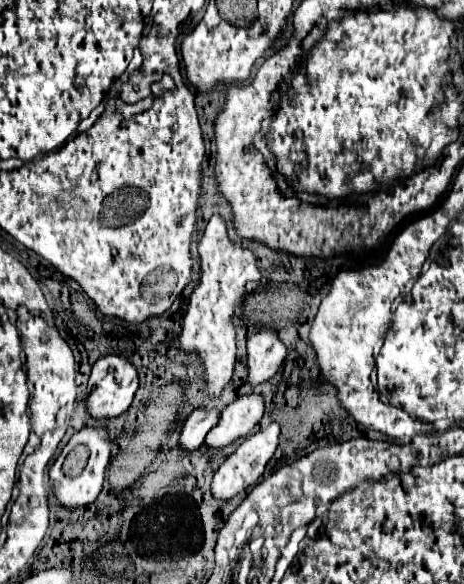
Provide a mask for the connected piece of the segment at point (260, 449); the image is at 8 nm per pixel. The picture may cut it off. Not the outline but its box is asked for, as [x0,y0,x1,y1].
[211,422,281,500]

